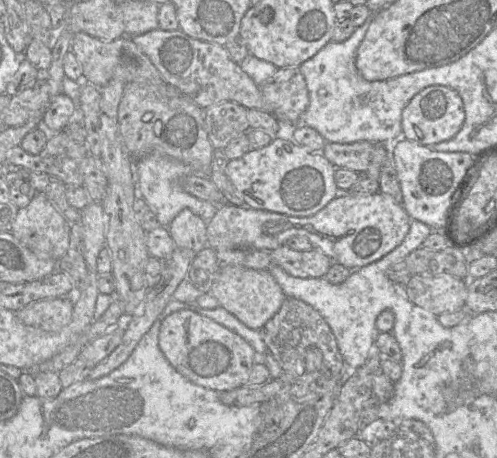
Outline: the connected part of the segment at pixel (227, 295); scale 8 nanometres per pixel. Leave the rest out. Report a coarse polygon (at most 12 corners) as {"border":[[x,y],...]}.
{"border":[[219,269],[209,293],[254,330],[286,297],[267,269]]}

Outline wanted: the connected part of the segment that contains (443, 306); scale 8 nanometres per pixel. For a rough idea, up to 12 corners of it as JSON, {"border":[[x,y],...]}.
{"border":[[413,274],[412,303],[438,316],[465,308],[467,282]]}

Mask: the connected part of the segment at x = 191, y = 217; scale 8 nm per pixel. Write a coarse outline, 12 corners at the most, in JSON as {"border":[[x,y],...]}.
{"border":[[181,210],[168,230],[178,248],[207,246],[207,222]]}

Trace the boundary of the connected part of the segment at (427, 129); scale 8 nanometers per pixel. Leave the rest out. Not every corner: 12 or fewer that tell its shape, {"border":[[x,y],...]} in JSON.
{"border":[[447,86],[417,93],[402,137],[424,146],[462,128],[462,98]]}

